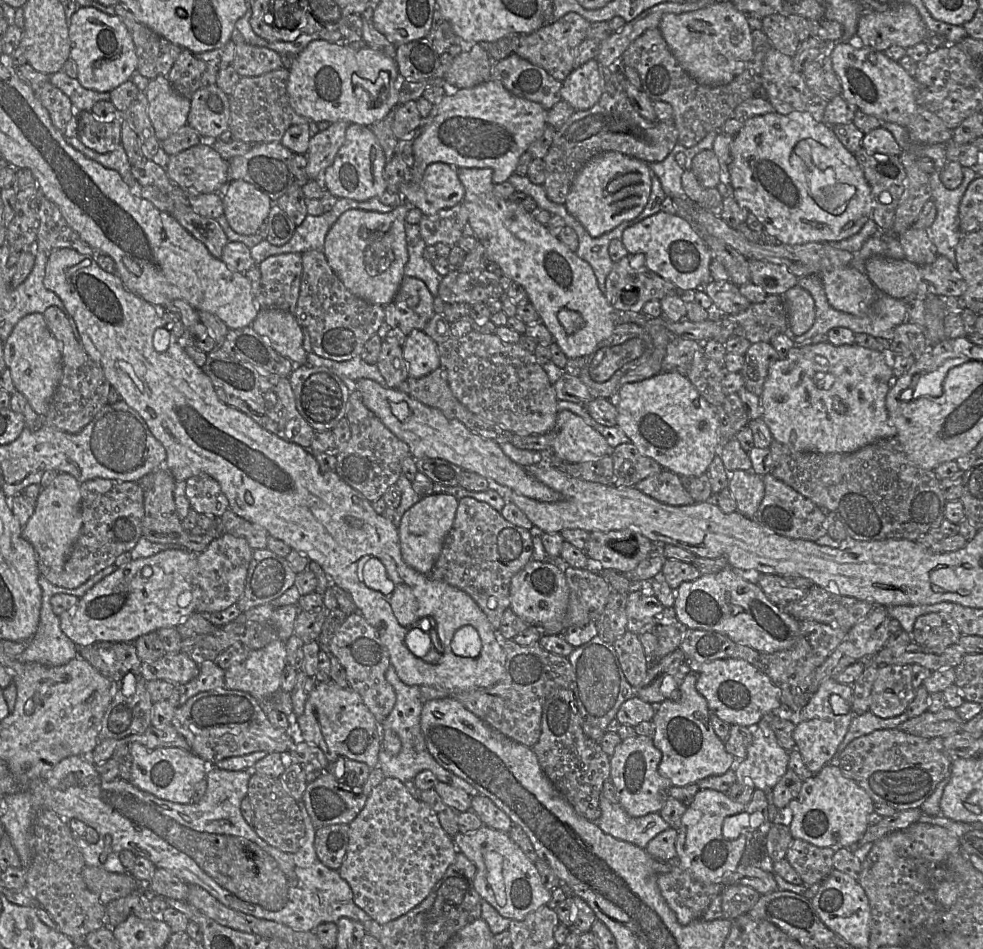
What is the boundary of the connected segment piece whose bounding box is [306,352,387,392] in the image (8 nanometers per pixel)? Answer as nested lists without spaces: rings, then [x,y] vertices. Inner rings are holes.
[[[308,353],[307,364],[314,367],[326,367],[336,374],[352,390],[352,383],[360,379],[370,379],[379,385],[387,386],[385,379],[381,375],[376,364],[366,363],[360,356],[356,356],[347,361],[334,361],[317,356],[314,353]]]

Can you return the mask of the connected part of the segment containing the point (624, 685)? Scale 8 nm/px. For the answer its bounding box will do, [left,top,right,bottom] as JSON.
[567,635,635,742]

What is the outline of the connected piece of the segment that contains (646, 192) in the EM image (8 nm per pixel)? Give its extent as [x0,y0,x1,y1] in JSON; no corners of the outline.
[565,151,651,237]

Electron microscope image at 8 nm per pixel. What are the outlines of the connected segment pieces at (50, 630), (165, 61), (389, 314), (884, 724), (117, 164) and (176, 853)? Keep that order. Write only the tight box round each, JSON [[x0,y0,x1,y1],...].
[[12,565,117,666],[114,4,182,80],[384,276,435,336],[828,711,910,766],[65,137,142,196],[25,751,373,932]]

